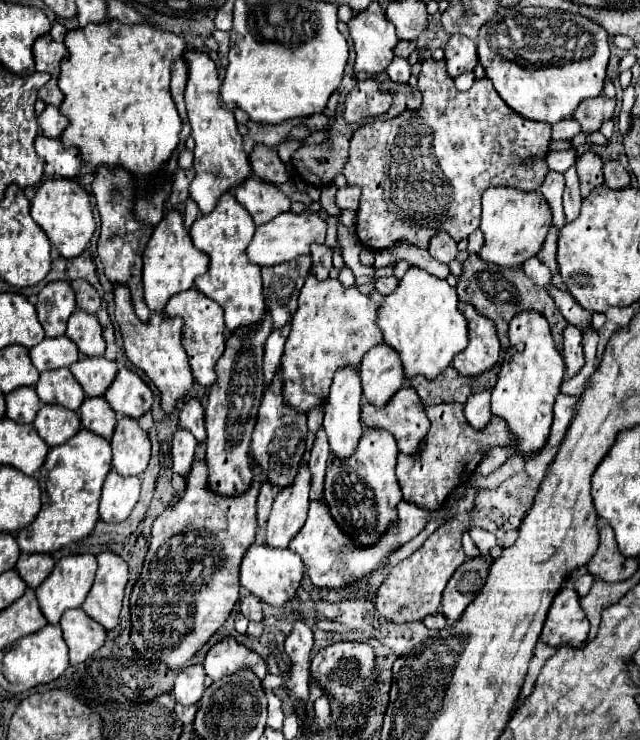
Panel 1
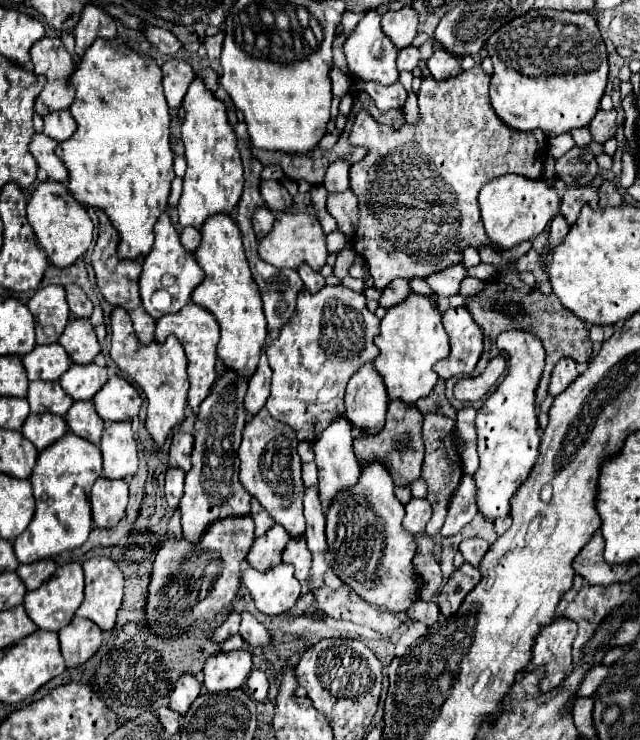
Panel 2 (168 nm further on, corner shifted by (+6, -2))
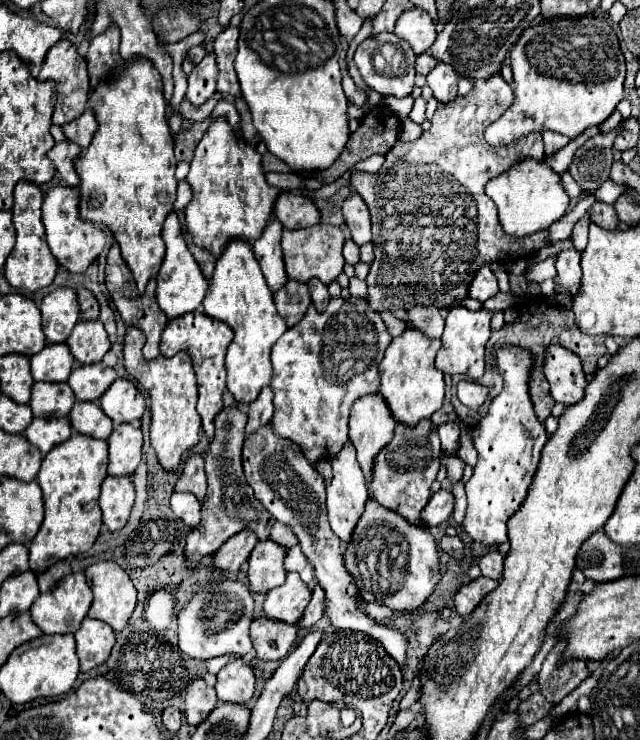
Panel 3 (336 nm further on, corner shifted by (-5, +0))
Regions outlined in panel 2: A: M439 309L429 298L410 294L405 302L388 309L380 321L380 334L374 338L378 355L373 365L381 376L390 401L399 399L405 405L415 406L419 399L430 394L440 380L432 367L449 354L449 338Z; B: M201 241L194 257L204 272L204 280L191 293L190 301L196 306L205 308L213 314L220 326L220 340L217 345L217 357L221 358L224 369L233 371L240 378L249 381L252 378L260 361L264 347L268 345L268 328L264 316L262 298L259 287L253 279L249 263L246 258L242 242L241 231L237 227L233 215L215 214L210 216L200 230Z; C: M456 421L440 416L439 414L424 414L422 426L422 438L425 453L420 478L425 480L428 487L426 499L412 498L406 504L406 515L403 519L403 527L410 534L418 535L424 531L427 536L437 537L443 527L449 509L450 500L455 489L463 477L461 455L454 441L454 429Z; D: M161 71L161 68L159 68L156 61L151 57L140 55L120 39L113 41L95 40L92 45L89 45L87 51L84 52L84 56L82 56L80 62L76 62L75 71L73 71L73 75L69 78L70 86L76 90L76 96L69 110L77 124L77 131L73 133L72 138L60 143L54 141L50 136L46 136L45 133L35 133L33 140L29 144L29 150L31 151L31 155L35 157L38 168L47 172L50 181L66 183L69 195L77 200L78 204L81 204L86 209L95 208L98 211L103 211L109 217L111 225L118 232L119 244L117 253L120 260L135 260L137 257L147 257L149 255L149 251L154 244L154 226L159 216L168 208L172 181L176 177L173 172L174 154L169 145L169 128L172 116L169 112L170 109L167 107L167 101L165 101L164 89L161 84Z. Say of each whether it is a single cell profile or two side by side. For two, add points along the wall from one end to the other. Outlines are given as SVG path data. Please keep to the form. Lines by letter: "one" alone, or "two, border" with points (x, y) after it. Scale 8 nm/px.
A: one
B: one
C: two, border (426, 498), (431, 507), (431, 516), (424, 530)
D: two, border (58, 143), (55, 146), (54, 153), (67, 171), (66, 183)

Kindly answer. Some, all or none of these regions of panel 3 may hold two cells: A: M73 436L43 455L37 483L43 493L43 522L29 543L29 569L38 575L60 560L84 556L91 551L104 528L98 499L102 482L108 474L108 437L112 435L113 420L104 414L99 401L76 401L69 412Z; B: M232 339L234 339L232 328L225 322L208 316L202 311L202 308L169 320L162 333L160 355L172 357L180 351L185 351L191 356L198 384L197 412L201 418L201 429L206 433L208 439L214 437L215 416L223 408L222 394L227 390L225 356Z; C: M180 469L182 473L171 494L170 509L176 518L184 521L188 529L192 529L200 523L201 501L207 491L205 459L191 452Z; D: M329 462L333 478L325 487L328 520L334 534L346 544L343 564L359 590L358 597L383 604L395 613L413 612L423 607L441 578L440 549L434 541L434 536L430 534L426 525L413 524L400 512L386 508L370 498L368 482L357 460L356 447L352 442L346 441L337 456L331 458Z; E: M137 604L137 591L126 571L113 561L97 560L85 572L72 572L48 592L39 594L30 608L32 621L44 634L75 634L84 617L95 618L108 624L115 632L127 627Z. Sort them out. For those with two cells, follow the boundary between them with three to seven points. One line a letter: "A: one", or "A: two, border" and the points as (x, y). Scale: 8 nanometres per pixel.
A: two, border (74, 432), (84, 433), (106, 441)
B: one
C: two, border (175, 491), (191, 491), (201, 500)
D: two, border (370, 498), (364, 504), (346, 544)
E: two, border (85, 572), (85, 577), (92, 592), (92, 601), (87, 611), (87, 616)

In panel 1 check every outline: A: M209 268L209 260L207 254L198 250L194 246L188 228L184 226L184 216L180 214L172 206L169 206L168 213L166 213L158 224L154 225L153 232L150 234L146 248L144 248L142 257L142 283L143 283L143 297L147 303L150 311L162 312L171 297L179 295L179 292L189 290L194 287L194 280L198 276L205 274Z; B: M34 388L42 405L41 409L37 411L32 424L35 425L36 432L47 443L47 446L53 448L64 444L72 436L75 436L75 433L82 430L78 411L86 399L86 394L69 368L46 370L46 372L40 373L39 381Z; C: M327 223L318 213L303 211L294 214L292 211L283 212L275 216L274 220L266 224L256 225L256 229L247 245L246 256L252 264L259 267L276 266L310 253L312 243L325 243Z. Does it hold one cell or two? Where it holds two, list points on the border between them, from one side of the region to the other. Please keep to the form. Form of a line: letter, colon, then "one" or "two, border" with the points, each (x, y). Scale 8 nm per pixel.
A: one
B: two, border (42, 403), (57, 403), (60, 406), (77, 411)
C: one

